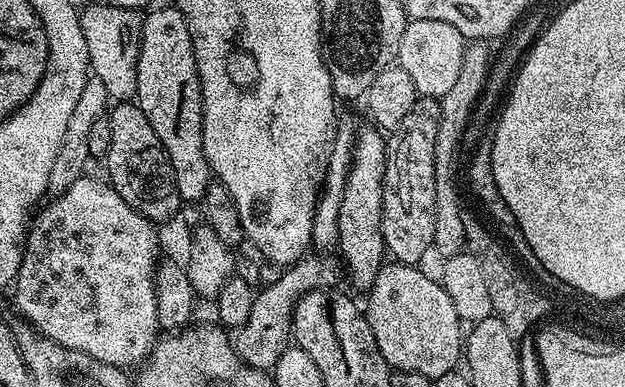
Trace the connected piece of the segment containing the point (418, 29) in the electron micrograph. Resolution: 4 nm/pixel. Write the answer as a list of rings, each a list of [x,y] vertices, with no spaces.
[[[411,20],[405,25],[396,53],[398,64],[414,80],[417,95],[440,99],[454,88],[466,49],[466,40],[458,28],[442,24],[442,20]]]

